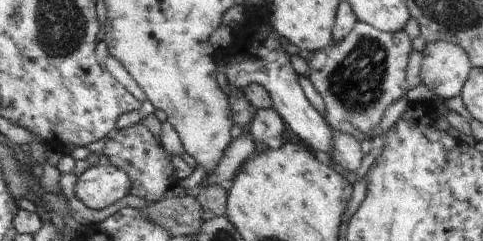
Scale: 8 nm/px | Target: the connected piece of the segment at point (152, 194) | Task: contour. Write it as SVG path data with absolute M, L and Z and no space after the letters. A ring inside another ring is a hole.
M138 122L127 128L114 129L108 139L105 139L103 153L109 158L110 163L123 169L131 179L129 193L144 198L149 202L164 200L170 187L174 187L180 180L176 179L172 156L162 148L160 140L144 125Z

